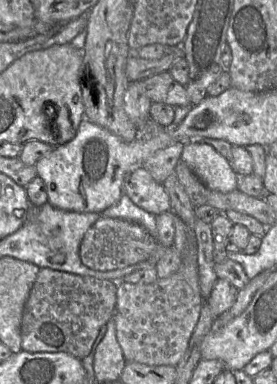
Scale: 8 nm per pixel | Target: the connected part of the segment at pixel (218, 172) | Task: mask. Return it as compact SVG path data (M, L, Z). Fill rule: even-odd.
M186 143L180 159L208 188L223 193L238 189L237 173L211 145Z

